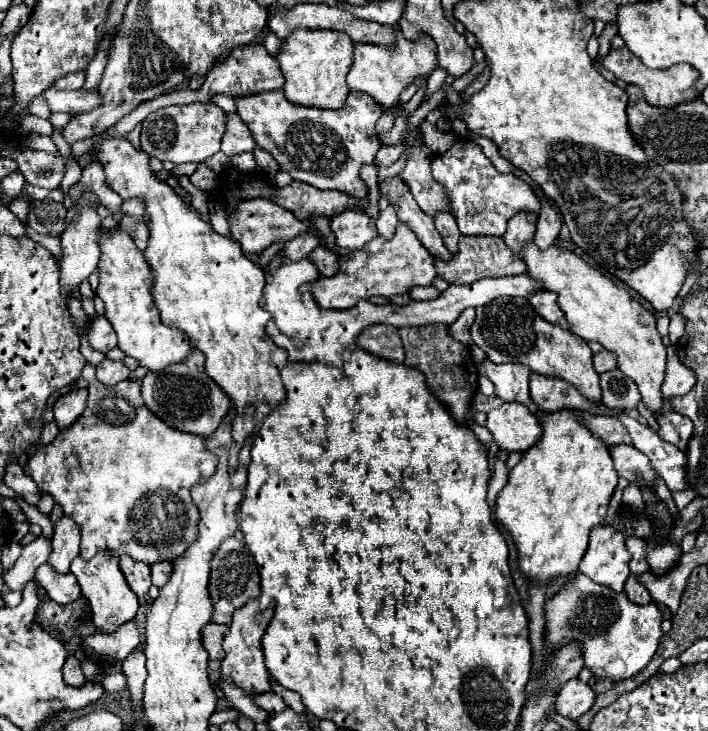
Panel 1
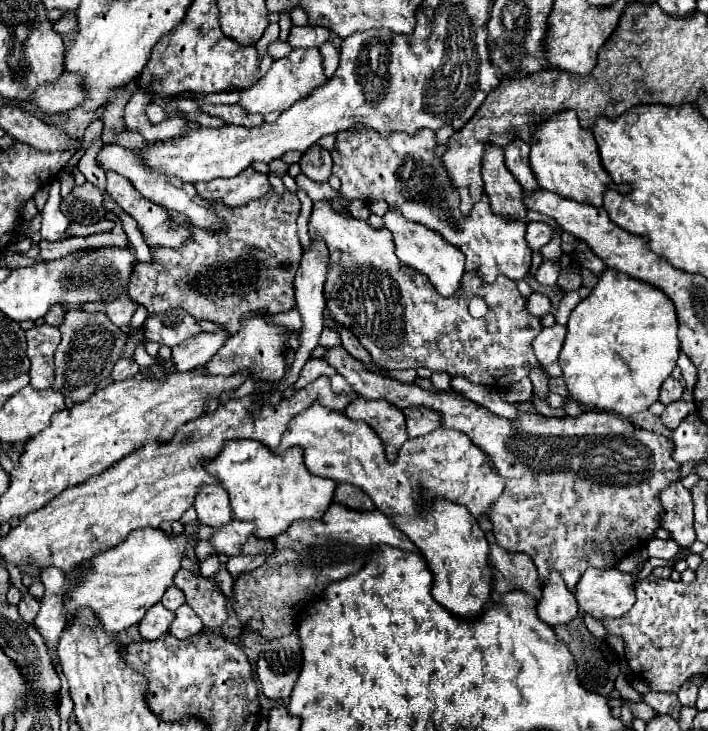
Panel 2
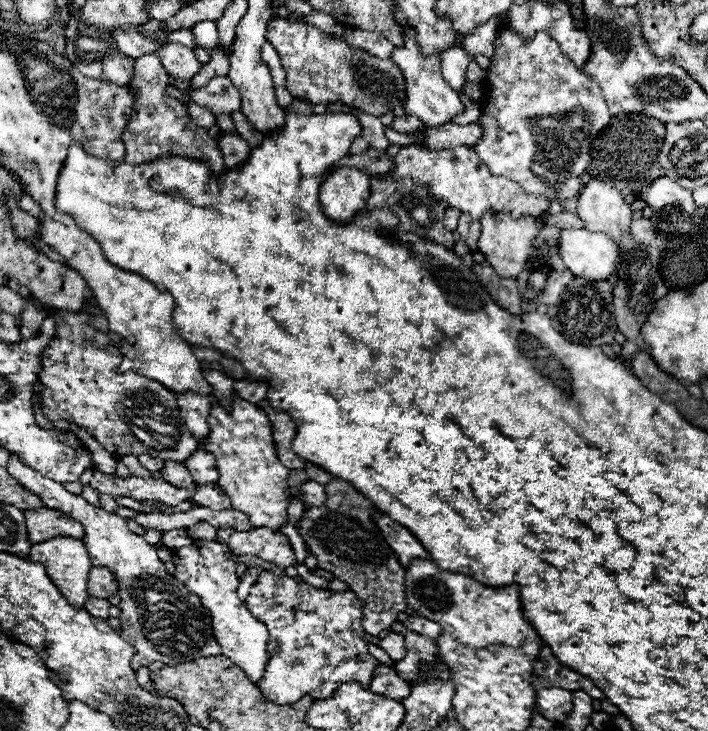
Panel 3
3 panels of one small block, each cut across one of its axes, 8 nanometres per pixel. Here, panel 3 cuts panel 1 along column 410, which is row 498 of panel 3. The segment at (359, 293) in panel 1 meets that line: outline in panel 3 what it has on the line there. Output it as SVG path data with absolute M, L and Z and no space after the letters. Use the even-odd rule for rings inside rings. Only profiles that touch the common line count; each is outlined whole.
M234 396L232 412L226 412L222 406L214 404L208 416L210 434L204 438L202 448L210 452L216 460L220 472L218 486L224 488L224 494L232 500L232 506L240 512L246 512L254 528L266 526L276 528L288 520L286 508L290 498L288 474L290 470L280 464L276 456L276 444L272 436L272 424L262 408Z

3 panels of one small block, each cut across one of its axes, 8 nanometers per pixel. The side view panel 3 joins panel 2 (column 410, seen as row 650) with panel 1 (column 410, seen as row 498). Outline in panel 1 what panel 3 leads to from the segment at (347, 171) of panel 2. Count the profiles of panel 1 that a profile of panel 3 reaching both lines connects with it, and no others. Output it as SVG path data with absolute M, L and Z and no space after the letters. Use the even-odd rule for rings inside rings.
M398 34L394 48L356 44L354 64L348 72L348 86L352 90L366 92L382 106L394 106L400 104L400 94L408 84L412 84L416 78L428 78L436 70L436 66L438 66L436 44L432 38L420 36L416 42L410 42Z

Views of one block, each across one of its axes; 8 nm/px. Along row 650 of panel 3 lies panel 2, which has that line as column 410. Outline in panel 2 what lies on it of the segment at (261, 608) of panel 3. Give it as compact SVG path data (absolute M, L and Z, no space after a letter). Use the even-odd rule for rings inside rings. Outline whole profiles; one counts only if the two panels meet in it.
M320 200L314 204L308 230L314 238L322 236L330 250L330 272L324 296L332 318L352 330L378 366L388 370L428 368L432 372L464 376L474 384L484 384L494 390L504 390L506 386L520 382L532 368L540 366L532 352L532 340L544 326L538 316L524 310L526 298L512 280L498 278L496 282L486 284L476 272L466 272L460 290L452 298L442 298L424 274L404 266L396 258L394 240L386 228L374 230L364 220L346 218L344 214L334 212L328 200Z

